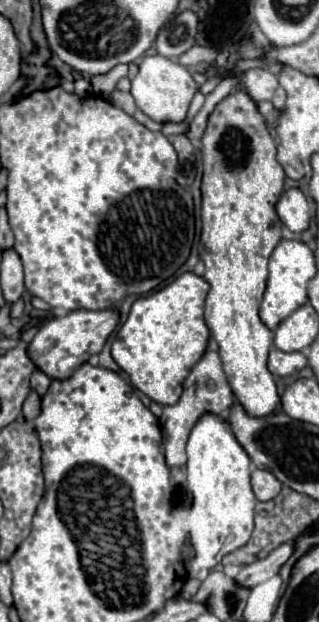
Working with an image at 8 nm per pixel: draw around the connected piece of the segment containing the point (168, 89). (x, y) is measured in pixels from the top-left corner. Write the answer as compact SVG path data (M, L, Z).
M154 54L154 56L144 56L144 60L140 62L140 70L136 74L136 78L132 80L132 90L130 94L134 96L136 100L136 106L148 114L152 120L156 122L182 122L186 118L186 110L188 110L188 104L192 100L192 96L198 92L198 90L212 90L216 86L216 80L210 78L206 80L202 86L198 86L192 78L192 74L188 70L184 70L184 66L180 64L168 64L170 60L160 56L160 54Z

